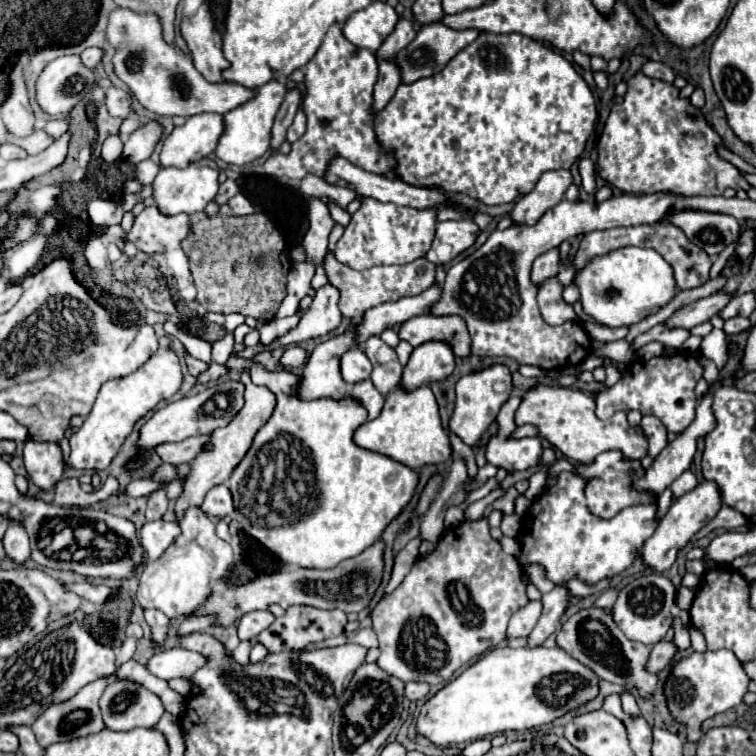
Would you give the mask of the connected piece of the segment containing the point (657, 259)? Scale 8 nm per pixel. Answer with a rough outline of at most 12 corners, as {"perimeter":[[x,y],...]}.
{"perimeter":[[656,250],[594,256],[574,282],[584,312],[632,326],[676,296]]}

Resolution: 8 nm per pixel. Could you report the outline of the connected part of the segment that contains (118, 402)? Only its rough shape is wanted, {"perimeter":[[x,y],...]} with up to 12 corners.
{"perimeter":[[172,350],[104,382],[70,436],[72,470],[108,468],[182,384]]}

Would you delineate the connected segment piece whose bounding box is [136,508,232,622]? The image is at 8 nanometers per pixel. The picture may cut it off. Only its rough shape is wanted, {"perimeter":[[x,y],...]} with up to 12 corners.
{"perimeter":[[200,508],[146,562],[136,594],[172,622],[196,610],[232,564]]}

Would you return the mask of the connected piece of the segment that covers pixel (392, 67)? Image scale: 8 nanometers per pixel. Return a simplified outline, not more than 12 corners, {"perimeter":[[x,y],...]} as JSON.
{"perimeter":[[382,60],[374,84],[372,114],[388,104],[400,86],[394,60]]}

